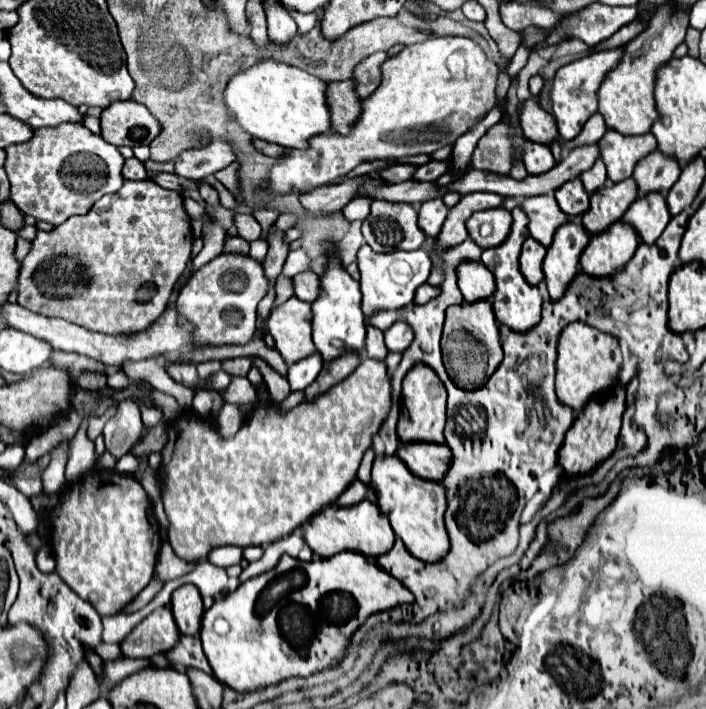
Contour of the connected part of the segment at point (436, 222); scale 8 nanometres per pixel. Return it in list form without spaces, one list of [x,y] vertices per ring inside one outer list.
[[[436,198],[432,202],[424,202],[424,204],[420,204],[420,210],[418,210],[418,226],[424,230],[426,236],[440,234],[446,214],[448,214],[448,208],[442,202],[442,198]]]

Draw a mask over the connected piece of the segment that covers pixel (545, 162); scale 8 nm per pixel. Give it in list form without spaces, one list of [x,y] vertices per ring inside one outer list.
[[[526,140],[526,142],[524,142],[522,158],[524,158],[524,164],[526,164],[528,174],[548,172],[548,170],[556,164],[556,160],[554,160],[550,148],[544,146],[544,144],[532,142],[532,140]]]

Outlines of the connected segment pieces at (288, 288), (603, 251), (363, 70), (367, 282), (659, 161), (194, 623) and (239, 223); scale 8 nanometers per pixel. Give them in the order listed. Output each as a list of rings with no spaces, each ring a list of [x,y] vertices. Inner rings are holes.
[[[278,276],[278,280],[276,280],[276,304],[288,300],[290,296],[294,296],[294,292],[292,292],[292,284],[290,284],[290,278]]]
[[[616,220],[604,232],[590,236],[580,260],[582,270],[596,276],[614,274],[620,266],[624,266],[624,262],[628,262],[628,258],[632,258],[638,244],[640,238],[636,230],[630,224]]]
[[[376,52],[368,58],[364,58],[354,68],[354,82],[356,82],[356,94],[358,98],[366,98],[366,94],[372,94],[376,86],[380,84],[380,64],[386,60],[384,52]]]
[[[364,244],[358,250],[358,268],[362,274],[360,278],[360,288],[364,296],[362,310],[364,314],[372,314],[376,310],[396,310],[412,302],[418,286],[422,286],[432,272],[432,260],[428,258],[428,254],[424,254],[422,248],[412,252],[380,254],[380,252],[374,252],[368,244]]]
[[[660,150],[644,156],[632,174],[636,184],[640,184],[640,194],[648,192],[668,192],[680,176],[680,162],[674,156],[666,156]]]
[[[184,584],[172,594],[172,614],[182,634],[198,634],[200,614],[204,612],[200,592],[194,584]]]
[[[236,216],[236,228],[238,228],[238,236],[252,242],[252,240],[258,240],[260,236],[260,224],[252,218],[252,216]]]

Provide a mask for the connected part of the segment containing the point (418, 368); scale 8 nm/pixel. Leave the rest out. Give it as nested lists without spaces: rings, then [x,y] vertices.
[[[414,364],[402,382],[404,414],[398,418],[398,438],[402,442],[444,442],[444,422],[446,422],[446,388],[438,374],[426,364]]]

